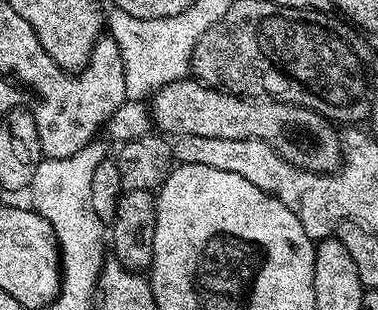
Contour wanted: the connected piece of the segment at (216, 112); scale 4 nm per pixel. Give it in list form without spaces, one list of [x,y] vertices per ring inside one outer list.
[[[184,78],[158,88],[150,97],[149,109],[152,125],[160,133],[171,138],[196,136],[197,138],[264,140],[270,148],[277,149],[290,164],[296,164],[298,168],[307,168],[310,172],[333,172],[341,163],[341,136],[336,125],[324,118],[320,112],[289,104],[286,100],[234,96],[223,88],[211,88],[208,84],[201,84],[194,78]]]

